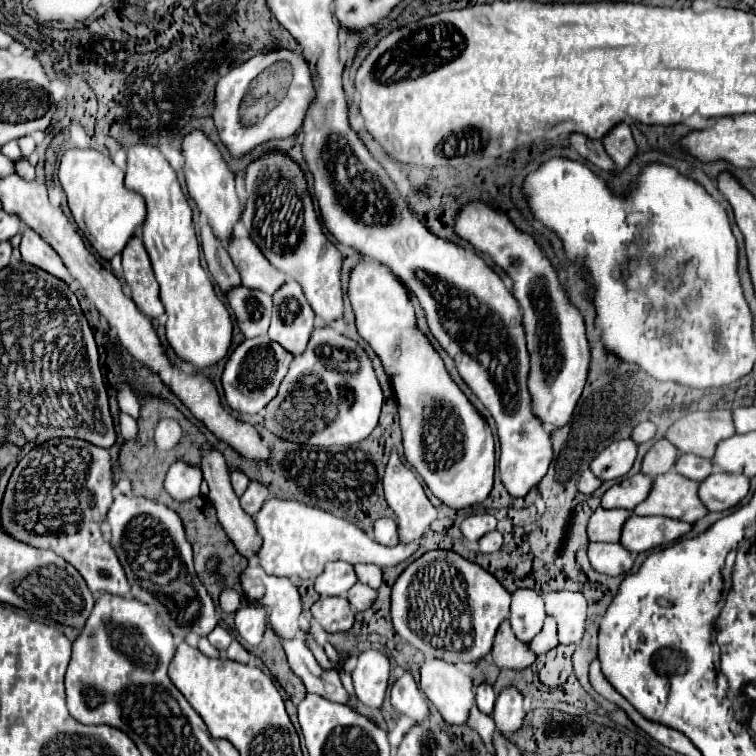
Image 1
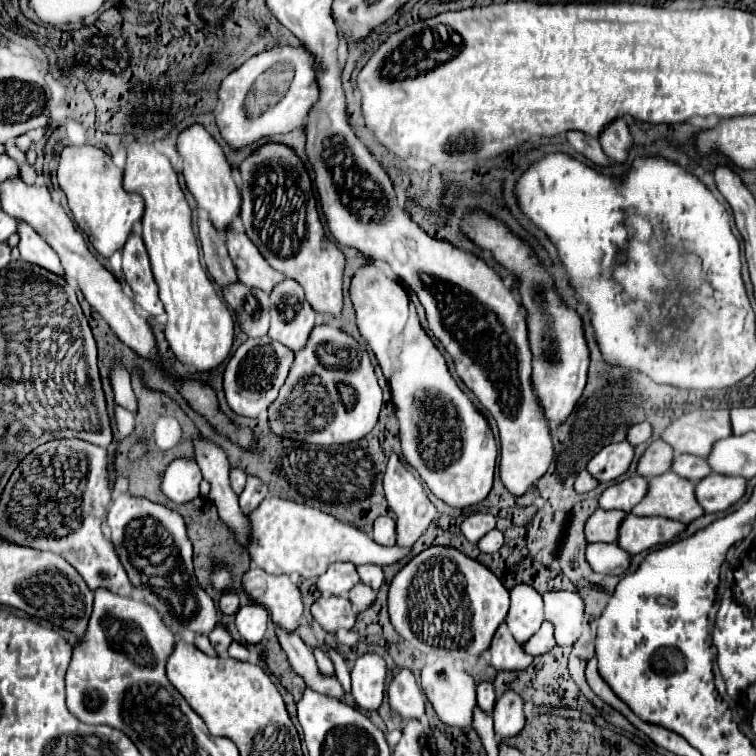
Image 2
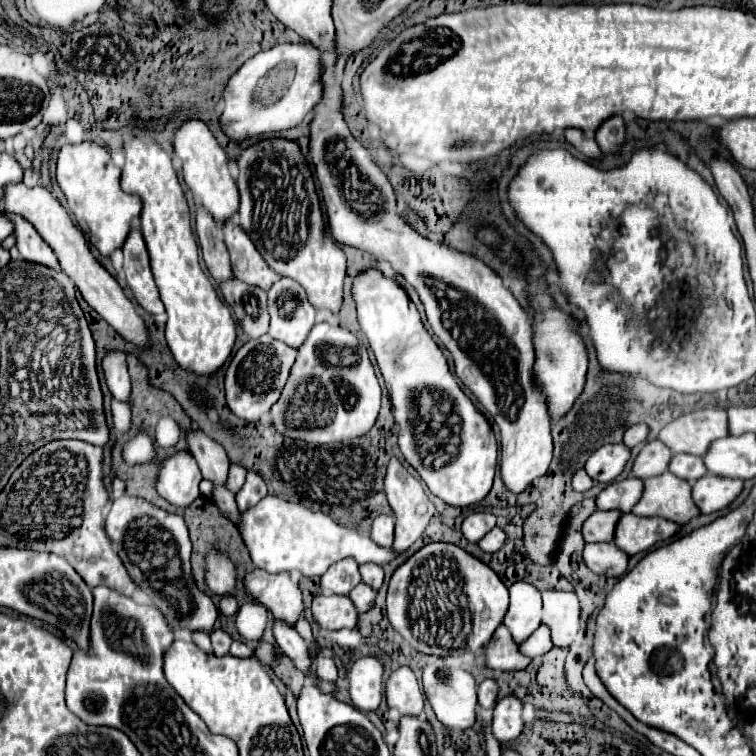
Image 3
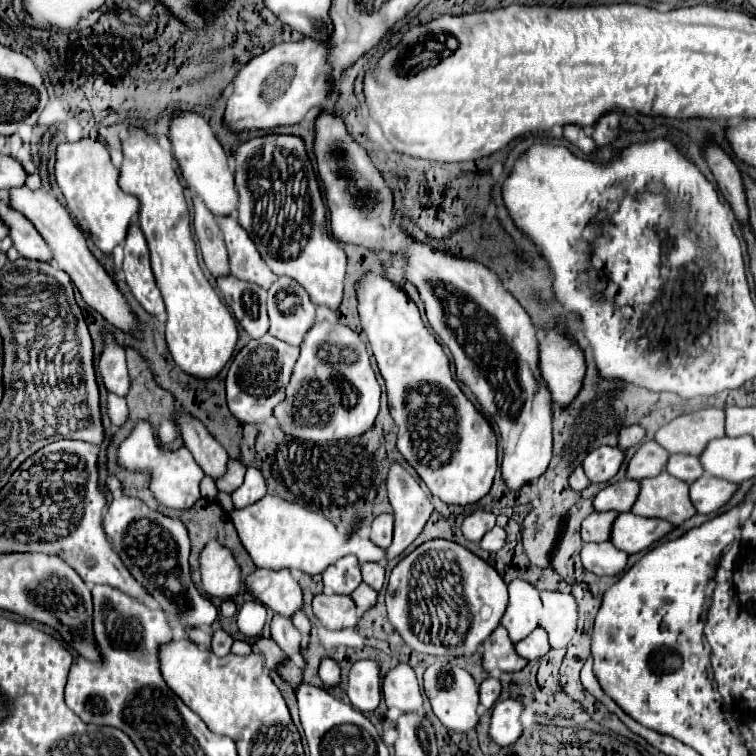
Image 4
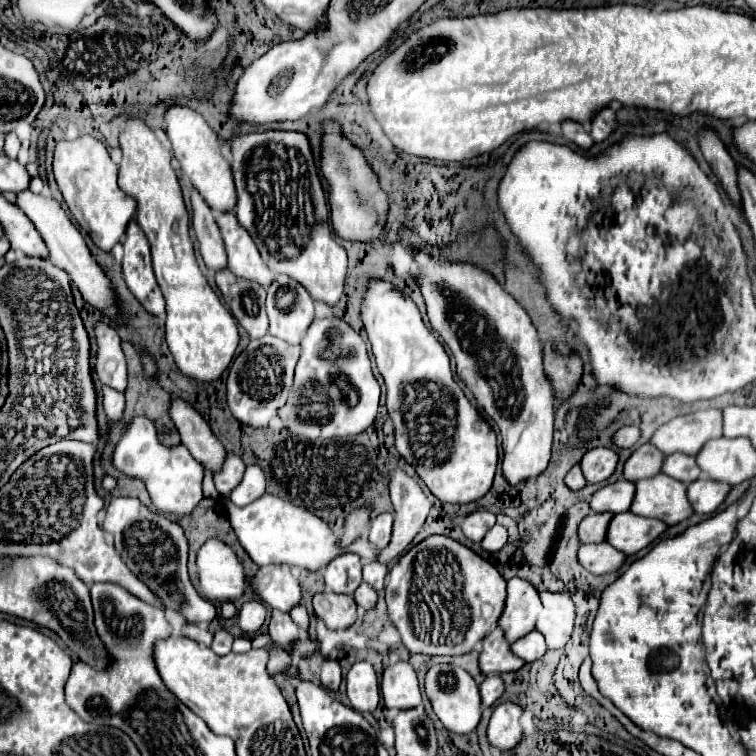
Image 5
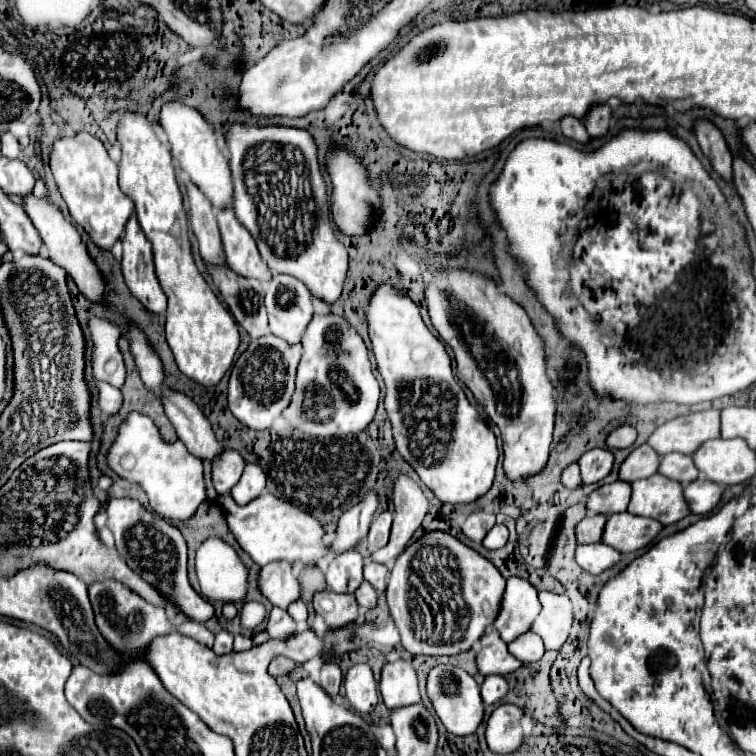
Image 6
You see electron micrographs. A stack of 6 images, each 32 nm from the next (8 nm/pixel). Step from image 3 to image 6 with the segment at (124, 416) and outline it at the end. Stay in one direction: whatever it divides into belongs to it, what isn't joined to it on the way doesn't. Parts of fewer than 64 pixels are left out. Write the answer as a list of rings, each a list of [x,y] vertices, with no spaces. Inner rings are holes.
[[[92,380],[92,384],[96,386],[98,390],[98,404],[102,408],[102,412],[118,412],[120,410],[120,404],[122,404],[122,394],[118,388],[110,386],[108,382],[98,382],[98,380]]]

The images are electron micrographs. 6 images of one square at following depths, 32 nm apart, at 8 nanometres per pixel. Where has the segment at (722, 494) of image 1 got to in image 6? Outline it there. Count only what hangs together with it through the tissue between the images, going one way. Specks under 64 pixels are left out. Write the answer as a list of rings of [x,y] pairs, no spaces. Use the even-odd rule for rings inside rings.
[[[698,478],[684,486],[684,500],[688,502],[692,514],[708,514],[718,504],[722,490],[724,490],[722,486]]]

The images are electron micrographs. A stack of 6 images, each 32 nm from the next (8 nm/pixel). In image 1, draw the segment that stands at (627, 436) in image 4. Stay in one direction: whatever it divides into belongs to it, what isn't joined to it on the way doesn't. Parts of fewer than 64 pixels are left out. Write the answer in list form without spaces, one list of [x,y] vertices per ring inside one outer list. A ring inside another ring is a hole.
[[[640,422],[634,430],[632,430],[632,440],[636,444],[642,444],[642,442],[648,442],[652,436],[656,434],[656,426],[652,422]]]

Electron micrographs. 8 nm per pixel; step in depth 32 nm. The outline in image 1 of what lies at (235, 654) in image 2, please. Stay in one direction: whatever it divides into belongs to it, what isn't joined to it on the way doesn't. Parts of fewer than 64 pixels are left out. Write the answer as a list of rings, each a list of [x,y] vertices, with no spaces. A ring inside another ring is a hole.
[[[234,640],[234,642],[228,646],[226,656],[228,656],[228,658],[232,658],[232,660],[238,660],[238,662],[242,662],[242,664],[246,664],[246,662],[250,660],[248,650],[246,650],[238,640]]]

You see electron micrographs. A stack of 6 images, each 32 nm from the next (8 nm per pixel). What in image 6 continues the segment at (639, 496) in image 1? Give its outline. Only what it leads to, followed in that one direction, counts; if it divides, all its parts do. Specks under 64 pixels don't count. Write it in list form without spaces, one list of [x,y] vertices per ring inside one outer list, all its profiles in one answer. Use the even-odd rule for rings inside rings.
[[[616,480],[614,484],[604,484],[596,488],[586,498],[586,510],[588,514],[606,514],[606,516],[624,512],[628,506],[628,496],[630,496],[630,484]]]

